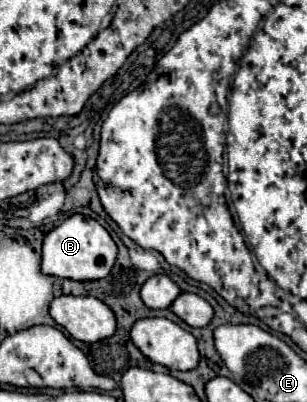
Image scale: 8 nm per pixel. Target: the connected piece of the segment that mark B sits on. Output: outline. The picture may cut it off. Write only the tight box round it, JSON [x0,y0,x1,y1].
[42,215,118,281]

